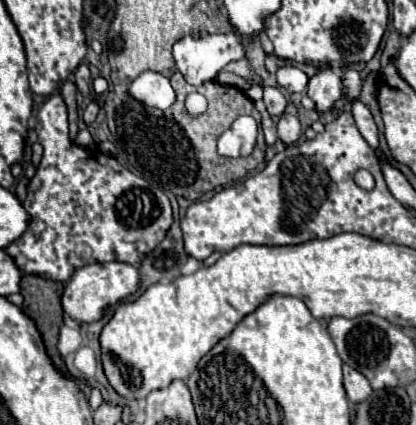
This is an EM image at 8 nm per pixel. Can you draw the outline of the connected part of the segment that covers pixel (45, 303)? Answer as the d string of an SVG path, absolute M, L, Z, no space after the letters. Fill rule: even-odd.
M22 275L22 281L20 281L20 295L24 297L22 311L36 323L36 329L42 333L42 341L46 345L46 353L52 359L52 363L56 367L62 367L62 371L64 371L64 361L58 357L58 351L56 351L58 329L60 329L60 321L62 321L62 315L64 315L62 305L60 305L62 291L64 291L62 283L48 281L48 279L42 279L42 277L36 277L36 275Z

